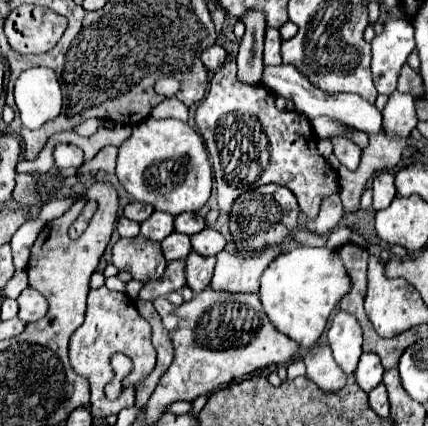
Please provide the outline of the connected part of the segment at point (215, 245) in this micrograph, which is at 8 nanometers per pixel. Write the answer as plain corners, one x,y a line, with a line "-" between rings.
210,227
192,235
192,249
196,249
200,255
218,255
224,249
224,245
226,245
224,235

